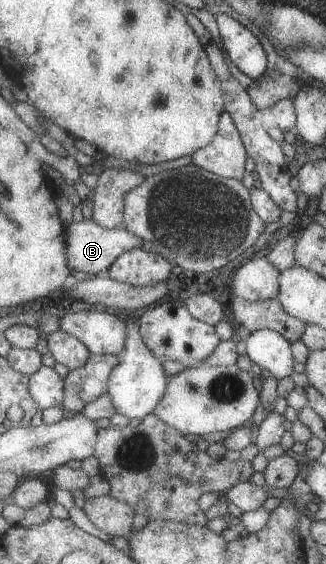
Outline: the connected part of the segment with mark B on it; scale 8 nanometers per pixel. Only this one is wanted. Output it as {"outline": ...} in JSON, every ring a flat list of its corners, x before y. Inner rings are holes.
{"outline":[[93,218,80,222,72,221,67,226,68,267,73,272,86,272,87,274,103,275,110,266,126,251,140,249,143,239,134,235,127,227,108,229,100,225]]}

